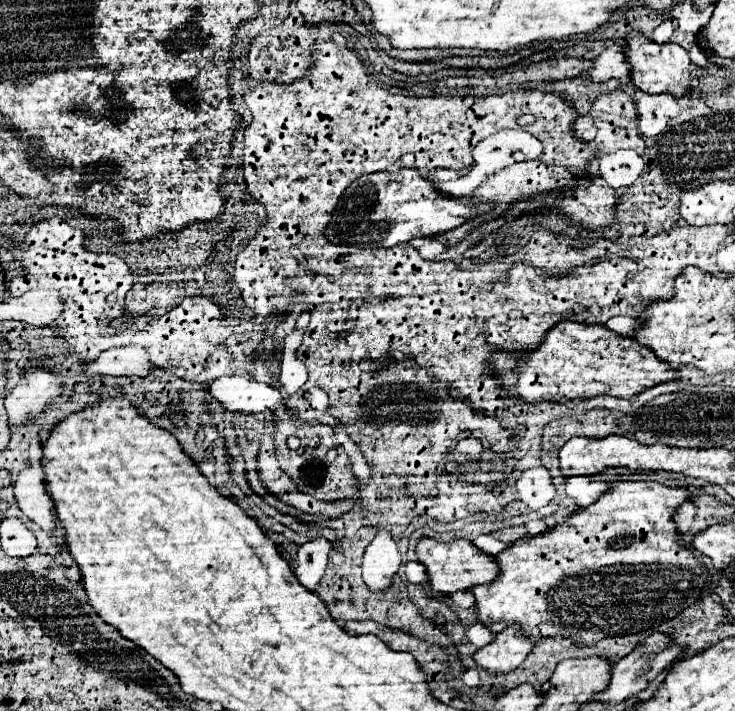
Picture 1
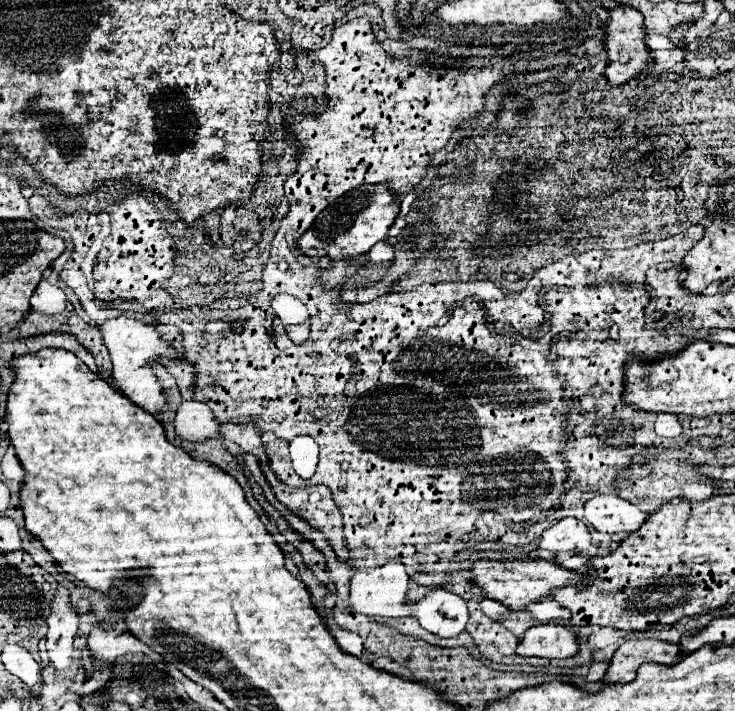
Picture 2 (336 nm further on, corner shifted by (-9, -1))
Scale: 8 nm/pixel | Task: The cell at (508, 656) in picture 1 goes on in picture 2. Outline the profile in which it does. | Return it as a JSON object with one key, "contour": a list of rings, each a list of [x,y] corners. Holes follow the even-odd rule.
{"contour":[[[538,624],[524,632],[524,638],[516,646],[520,656],[540,658],[570,658],[578,650],[576,632],[562,624]]]}

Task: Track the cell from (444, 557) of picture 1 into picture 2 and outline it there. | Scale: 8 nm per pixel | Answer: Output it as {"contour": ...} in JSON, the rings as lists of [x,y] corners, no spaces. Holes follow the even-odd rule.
{"contour":[[[476,560],[472,562],[472,582],[482,590],[484,598],[496,600],[510,610],[524,610],[526,604],[538,602],[554,588],[566,584],[580,584],[580,574],[570,572],[546,560]]]}

